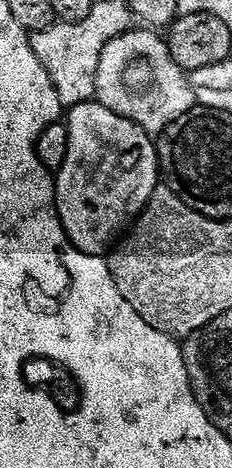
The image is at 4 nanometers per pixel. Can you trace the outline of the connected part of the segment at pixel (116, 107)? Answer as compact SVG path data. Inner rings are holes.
M154 30L138 31L120 34L104 46L104 54L100 54L100 70L96 74L96 100L112 110L112 114L128 118L128 122L140 126L145 132L161 134L169 124L191 112L196 101L189 75L172 62L165 39Z

